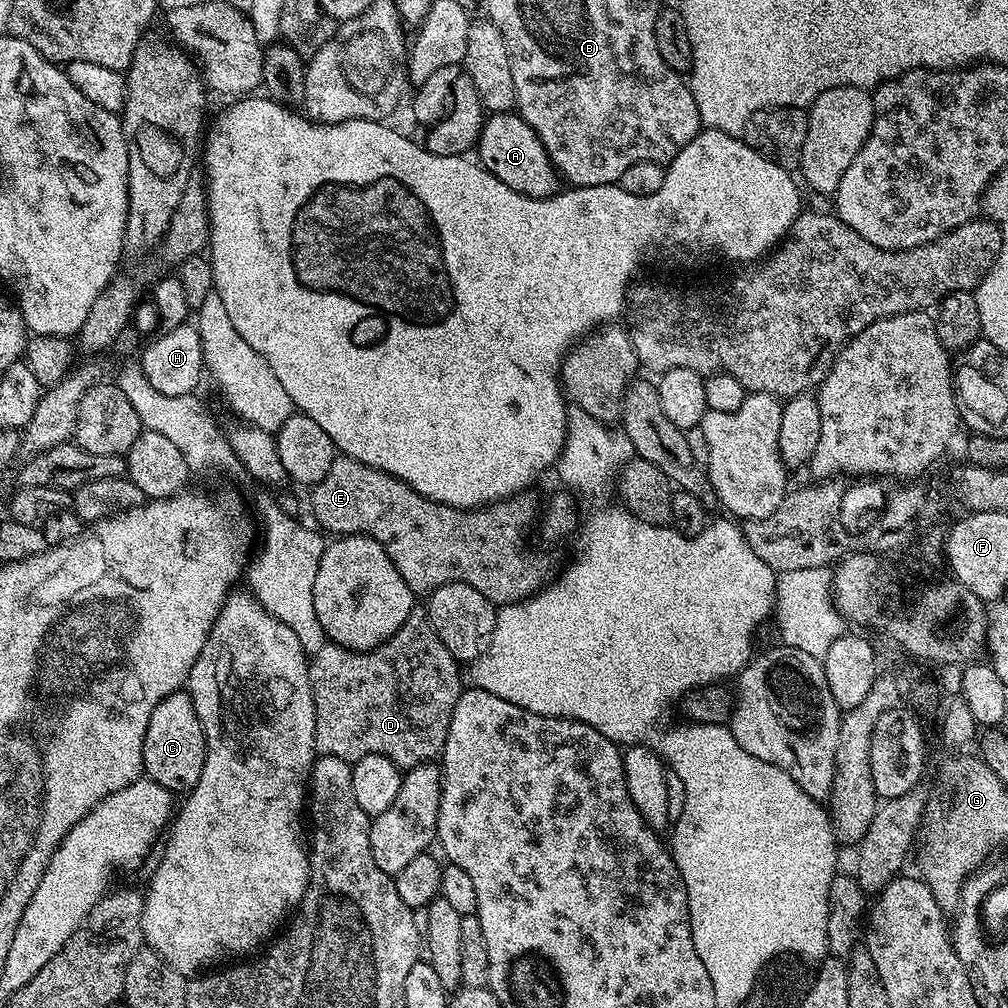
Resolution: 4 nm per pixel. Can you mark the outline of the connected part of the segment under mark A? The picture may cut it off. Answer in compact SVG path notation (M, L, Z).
M515 111L494 112L485 119L478 141L479 152L479 163L483 164L490 174L506 182L510 190L539 200L556 195L558 173L552 159L548 157L546 146L540 140L540 135Z

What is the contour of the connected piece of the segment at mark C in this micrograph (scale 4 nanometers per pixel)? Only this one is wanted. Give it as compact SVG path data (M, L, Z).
M187 690L170 694L162 702L158 702L158 706L154 706L142 746L147 779L158 782L158 786L170 793L187 794L192 791L198 778L202 778L204 754L207 750L202 722L194 710L192 696Z

